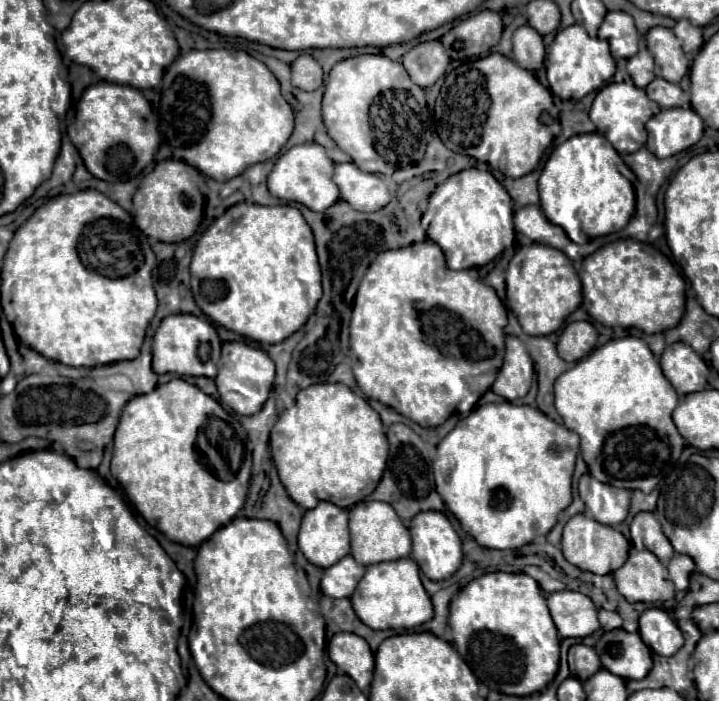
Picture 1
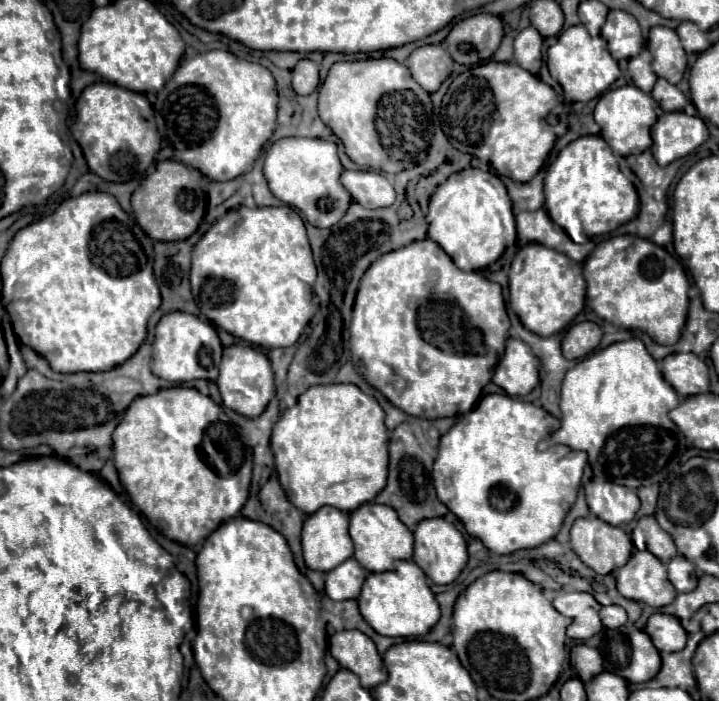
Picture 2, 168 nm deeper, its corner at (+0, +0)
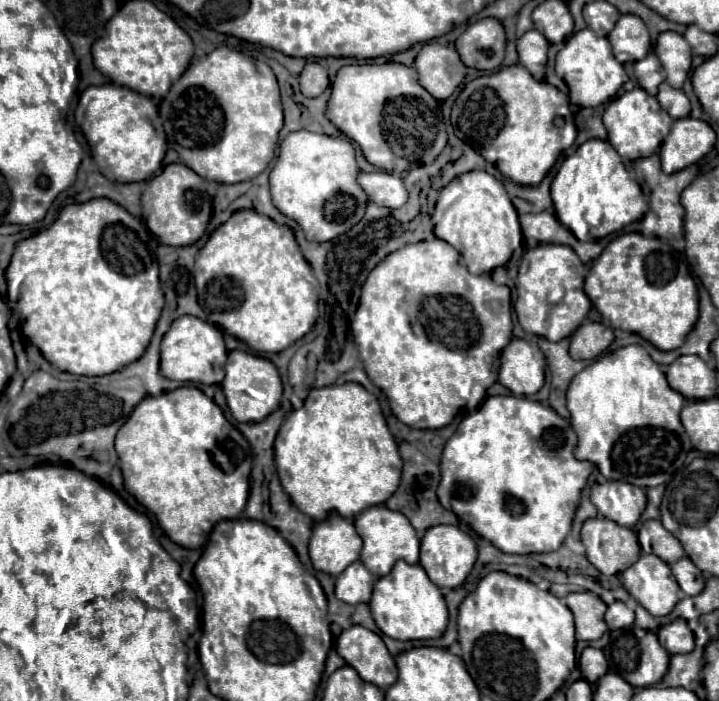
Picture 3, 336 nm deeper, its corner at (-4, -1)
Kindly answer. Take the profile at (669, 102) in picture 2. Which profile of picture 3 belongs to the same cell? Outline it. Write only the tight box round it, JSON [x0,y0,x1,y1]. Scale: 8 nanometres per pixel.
[657,83,691,119]

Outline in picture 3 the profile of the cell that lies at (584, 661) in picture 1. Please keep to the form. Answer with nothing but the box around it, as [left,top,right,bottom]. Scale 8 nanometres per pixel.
[579,647,607,683]

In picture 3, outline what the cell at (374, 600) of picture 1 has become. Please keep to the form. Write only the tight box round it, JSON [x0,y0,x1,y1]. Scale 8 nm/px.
[369,561,447,641]

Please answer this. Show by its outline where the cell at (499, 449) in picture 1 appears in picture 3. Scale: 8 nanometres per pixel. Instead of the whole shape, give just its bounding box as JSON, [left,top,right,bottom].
[437,395,591,553]

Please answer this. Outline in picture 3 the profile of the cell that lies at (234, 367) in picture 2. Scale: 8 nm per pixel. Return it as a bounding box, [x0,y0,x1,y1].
[223,351,283,423]

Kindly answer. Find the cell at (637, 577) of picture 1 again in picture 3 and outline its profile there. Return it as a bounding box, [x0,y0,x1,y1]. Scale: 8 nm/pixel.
[619,554,681,615]

